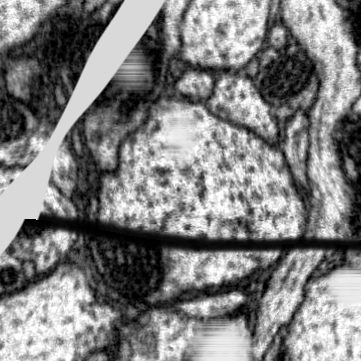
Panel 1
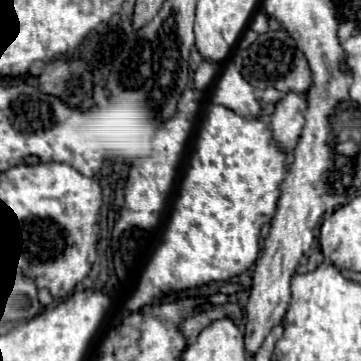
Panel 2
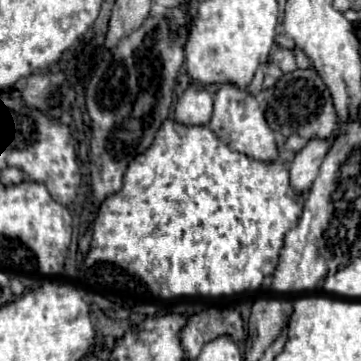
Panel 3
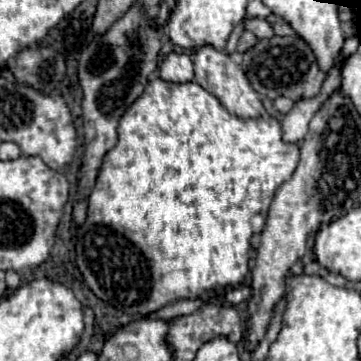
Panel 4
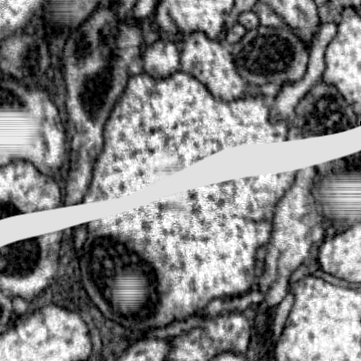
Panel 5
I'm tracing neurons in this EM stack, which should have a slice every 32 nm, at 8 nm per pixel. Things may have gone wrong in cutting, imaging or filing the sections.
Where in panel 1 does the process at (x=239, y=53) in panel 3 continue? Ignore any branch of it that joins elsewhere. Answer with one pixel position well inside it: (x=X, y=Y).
(x=229, y=25)

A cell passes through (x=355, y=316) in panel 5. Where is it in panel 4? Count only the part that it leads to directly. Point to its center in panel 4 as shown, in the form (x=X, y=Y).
(x=314, y=358)

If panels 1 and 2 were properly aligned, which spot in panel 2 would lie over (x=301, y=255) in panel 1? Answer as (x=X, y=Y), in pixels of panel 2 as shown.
(x=278, y=253)

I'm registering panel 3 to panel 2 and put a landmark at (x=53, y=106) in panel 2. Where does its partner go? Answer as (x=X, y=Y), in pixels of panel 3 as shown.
(x=34, y=121)

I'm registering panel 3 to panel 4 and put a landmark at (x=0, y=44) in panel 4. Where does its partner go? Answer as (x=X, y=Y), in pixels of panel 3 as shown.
(x=13, y=65)

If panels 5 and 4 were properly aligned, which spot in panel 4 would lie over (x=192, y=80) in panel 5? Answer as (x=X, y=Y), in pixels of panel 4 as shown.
(x=206, y=92)

